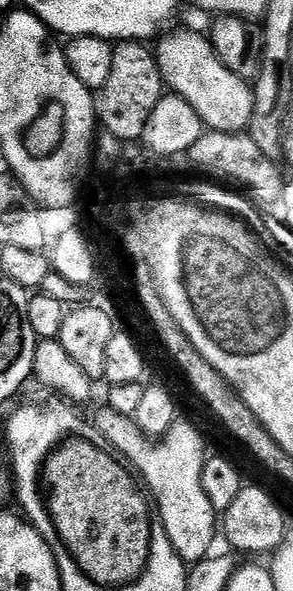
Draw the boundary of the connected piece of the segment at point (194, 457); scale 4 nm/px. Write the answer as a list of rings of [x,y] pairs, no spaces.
[[[107,407],[101,409],[101,413],[94,417],[95,432],[139,474],[142,481],[144,476],[143,484],[158,516],[164,521],[174,551],[185,563],[205,560],[213,552],[216,533],[218,537],[218,514],[214,507],[210,507],[210,499],[206,499],[206,490],[202,487],[206,452],[199,431],[192,425],[176,423],[159,443],[153,443],[132,417]]]

